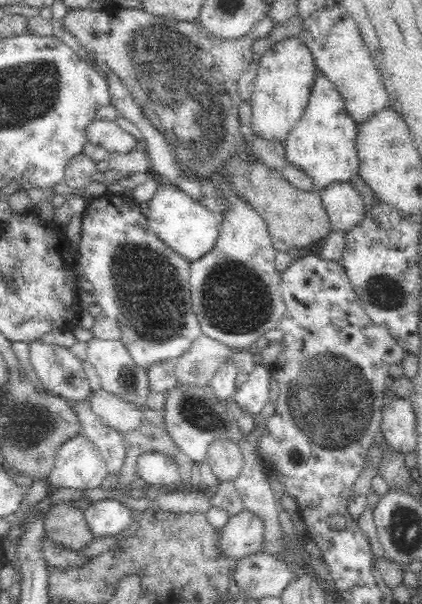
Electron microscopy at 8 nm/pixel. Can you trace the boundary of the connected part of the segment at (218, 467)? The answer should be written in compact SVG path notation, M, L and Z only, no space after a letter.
M218 439L210 445L206 457L219 481L234 481L244 468L243 455L237 443Z

